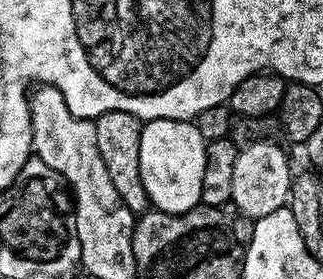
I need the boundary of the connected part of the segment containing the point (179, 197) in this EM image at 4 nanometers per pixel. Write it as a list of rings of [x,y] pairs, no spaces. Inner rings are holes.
[[[147,120],[142,123],[139,174],[150,205],[156,211],[183,214],[201,204],[206,143],[196,123],[187,120]]]

